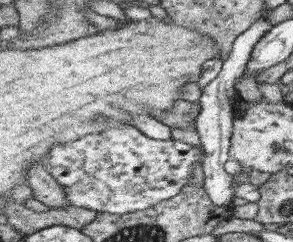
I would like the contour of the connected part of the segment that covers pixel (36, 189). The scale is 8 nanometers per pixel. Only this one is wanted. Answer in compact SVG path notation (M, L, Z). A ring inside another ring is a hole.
M42 161L28 169L27 182L33 190L34 198L53 209L69 205L67 194Z

